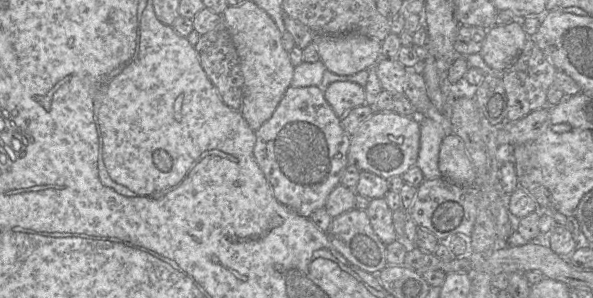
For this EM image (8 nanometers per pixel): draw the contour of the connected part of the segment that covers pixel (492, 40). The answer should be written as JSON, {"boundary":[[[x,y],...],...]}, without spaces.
{"boundary":[[[520,20],[492,26],[487,31],[481,51],[485,63],[499,72],[505,71],[523,50],[528,35]]]}

